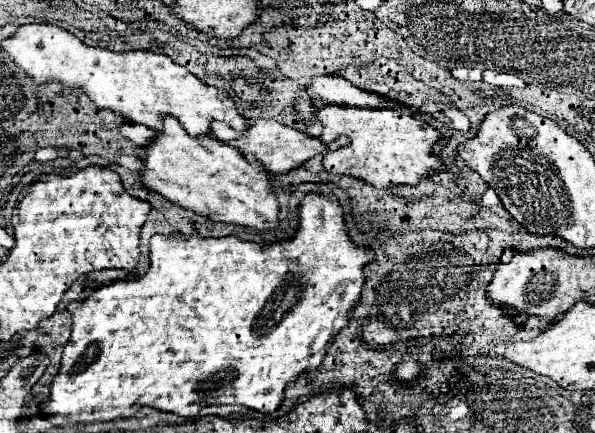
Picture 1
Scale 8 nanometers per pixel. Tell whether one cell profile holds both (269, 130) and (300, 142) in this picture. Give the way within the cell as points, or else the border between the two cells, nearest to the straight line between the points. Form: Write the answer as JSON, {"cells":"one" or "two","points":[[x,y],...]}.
{"cells":"one","points":[[279,144]]}

